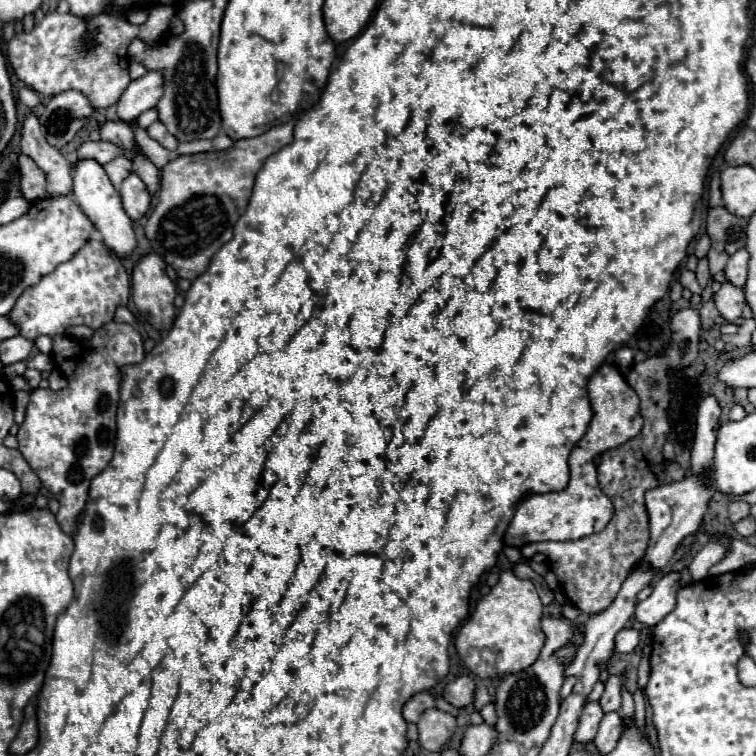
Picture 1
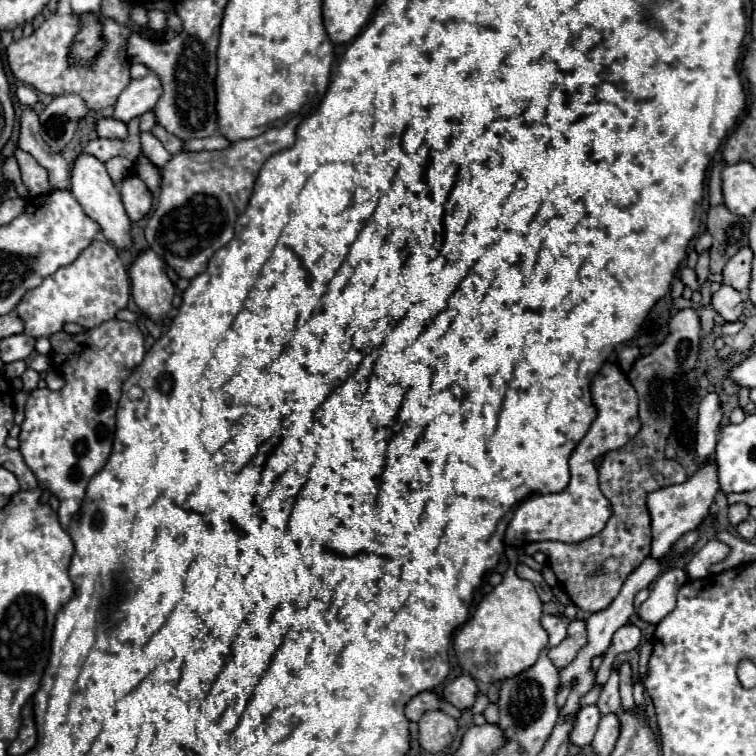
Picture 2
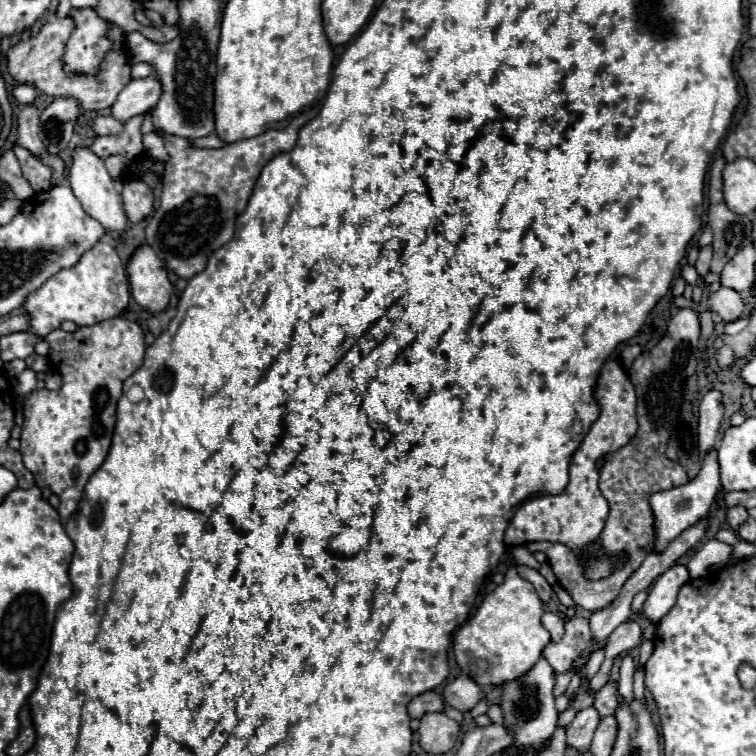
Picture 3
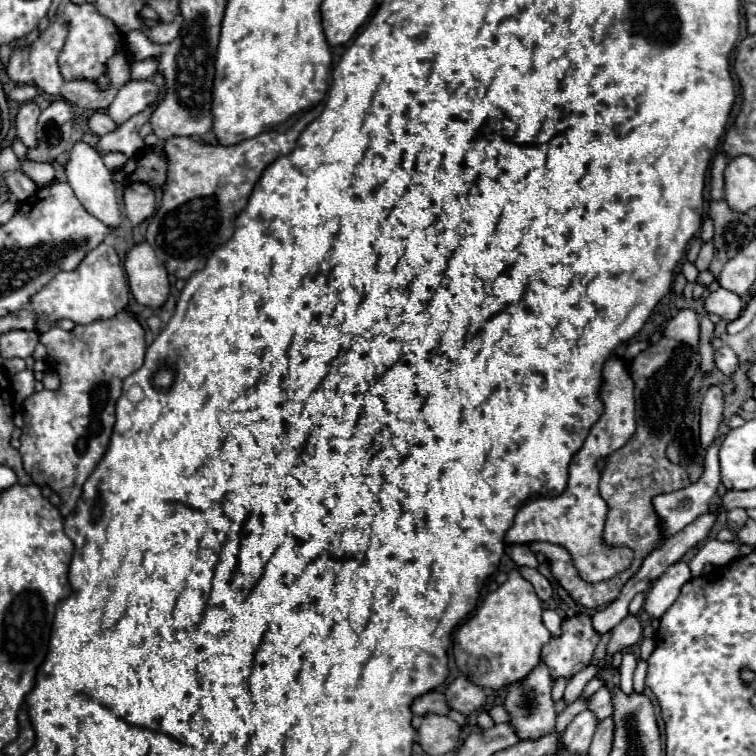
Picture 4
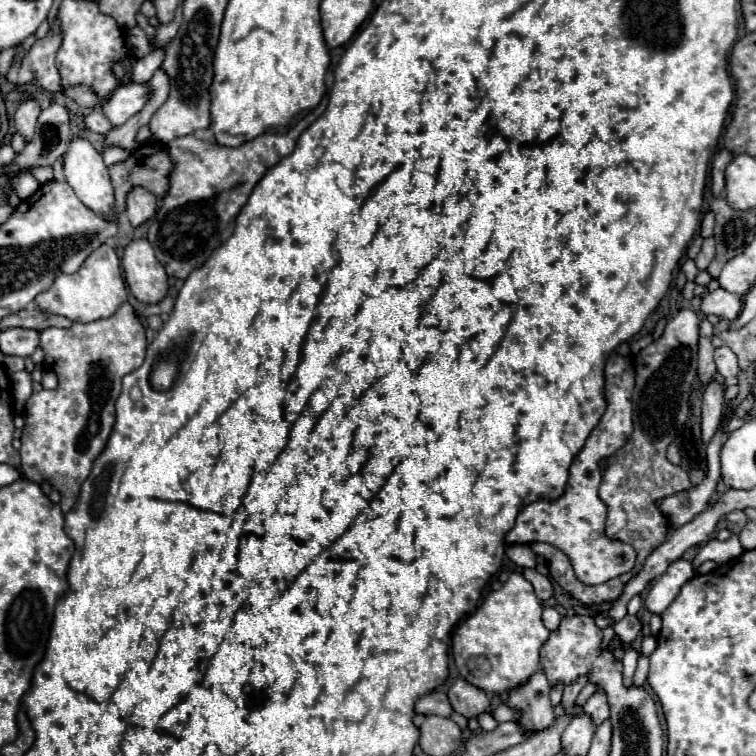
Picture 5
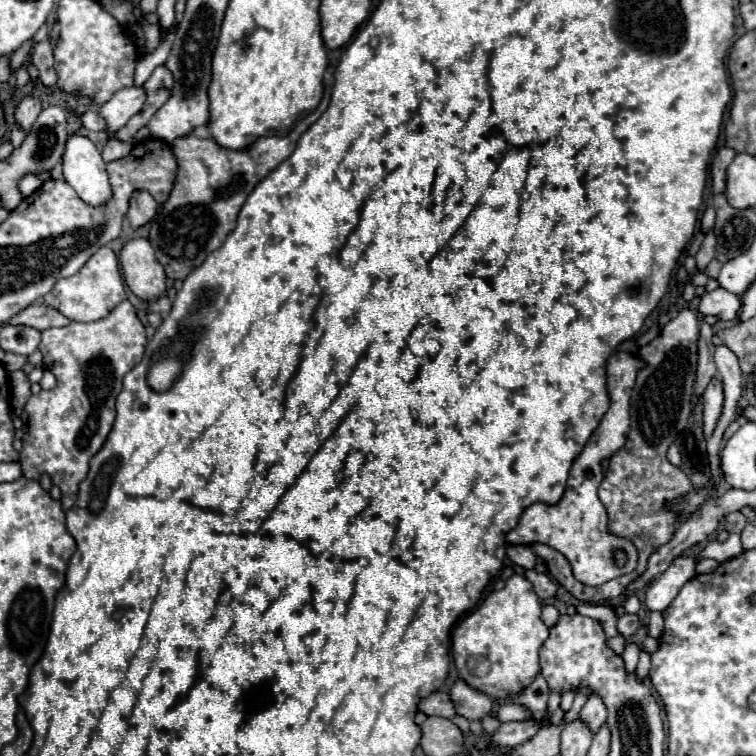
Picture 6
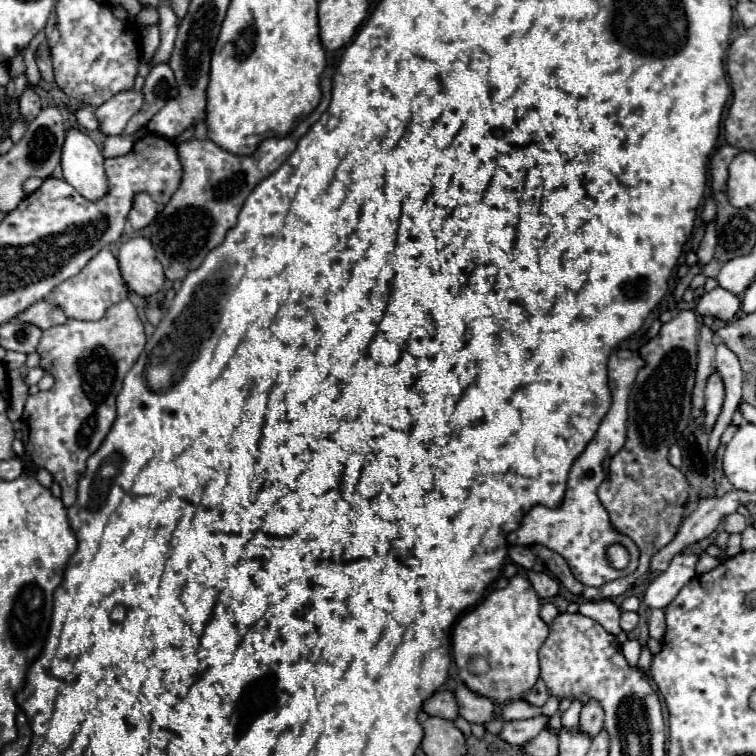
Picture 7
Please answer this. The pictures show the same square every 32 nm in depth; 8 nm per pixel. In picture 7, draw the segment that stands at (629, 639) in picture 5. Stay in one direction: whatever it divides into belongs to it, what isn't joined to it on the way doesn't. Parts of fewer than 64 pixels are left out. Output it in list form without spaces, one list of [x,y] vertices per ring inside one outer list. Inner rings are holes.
[[[622,612],[622,616],[620,616],[620,628],[626,634],[630,634],[636,628],[636,624],[638,624],[638,614],[636,612]]]

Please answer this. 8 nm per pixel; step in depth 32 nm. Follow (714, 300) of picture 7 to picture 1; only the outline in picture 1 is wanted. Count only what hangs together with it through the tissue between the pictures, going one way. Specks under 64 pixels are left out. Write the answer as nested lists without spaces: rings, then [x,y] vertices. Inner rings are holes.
[[[724,282],[722,288],[714,294],[714,302],[716,302],[716,308],[722,312],[722,316],[728,322],[734,322],[742,316],[742,310],[746,306],[744,290],[730,284],[730,282]]]

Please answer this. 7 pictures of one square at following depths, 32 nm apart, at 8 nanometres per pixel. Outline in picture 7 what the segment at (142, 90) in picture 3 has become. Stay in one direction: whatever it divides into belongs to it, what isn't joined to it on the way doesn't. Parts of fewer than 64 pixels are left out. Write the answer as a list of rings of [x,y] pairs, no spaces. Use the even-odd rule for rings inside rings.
[[[124,90],[112,96],[108,102],[96,108],[96,116],[100,120],[100,130],[106,136],[116,136],[124,130],[128,120],[142,108],[144,94],[138,90]]]

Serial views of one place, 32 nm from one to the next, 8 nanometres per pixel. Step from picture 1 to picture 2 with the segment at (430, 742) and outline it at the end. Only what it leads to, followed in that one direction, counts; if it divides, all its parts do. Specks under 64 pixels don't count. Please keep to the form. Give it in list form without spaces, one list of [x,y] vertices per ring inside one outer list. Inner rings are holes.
[[[430,710],[420,718],[418,728],[420,728],[420,738],[418,738],[420,746],[426,752],[438,754],[452,744],[458,724],[452,716],[444,714],[442,710]]]

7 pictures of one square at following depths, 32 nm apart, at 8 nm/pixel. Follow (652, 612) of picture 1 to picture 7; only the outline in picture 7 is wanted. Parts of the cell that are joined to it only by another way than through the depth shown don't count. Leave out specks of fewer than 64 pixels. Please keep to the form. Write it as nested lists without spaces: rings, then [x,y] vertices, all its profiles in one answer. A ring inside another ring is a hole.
[[[692,554],[674,556],[668,570],[662,572],[660,576],[656,576],[648,584],[646,594],[644,594],[644,604],[650,610],[666,608],[676,598],[680,588],[696,576],[696,562],[698,562],[698,558]]]

